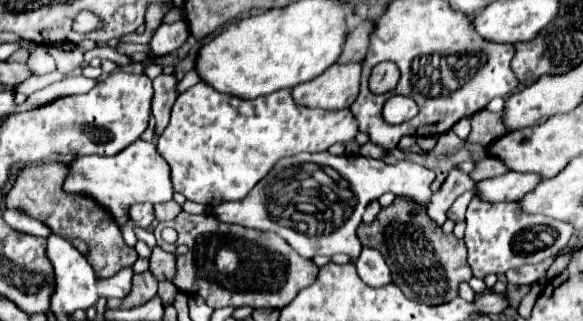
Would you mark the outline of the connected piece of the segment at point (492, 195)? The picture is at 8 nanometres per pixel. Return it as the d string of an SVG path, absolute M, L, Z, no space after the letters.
M507 172L497 178L477 182L477 194L487 202L503 202L503 200L521 200L525 194L535 190L541 182L537 174L519 174Z

